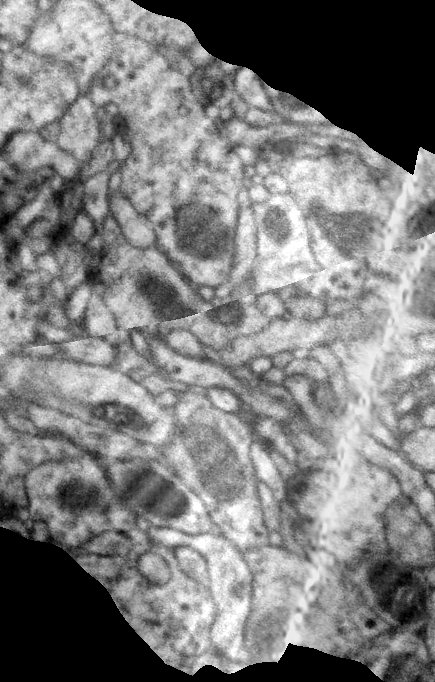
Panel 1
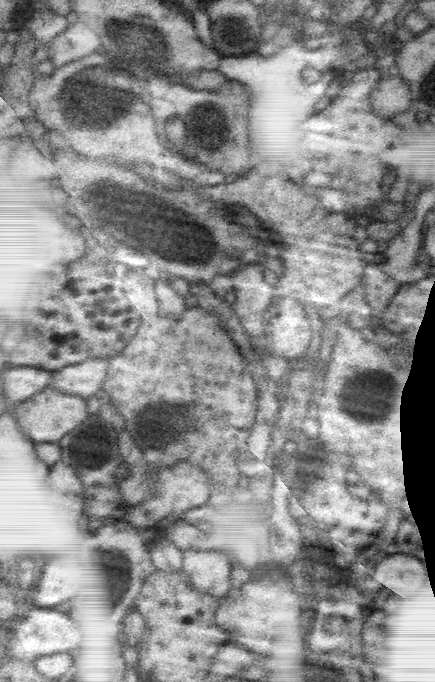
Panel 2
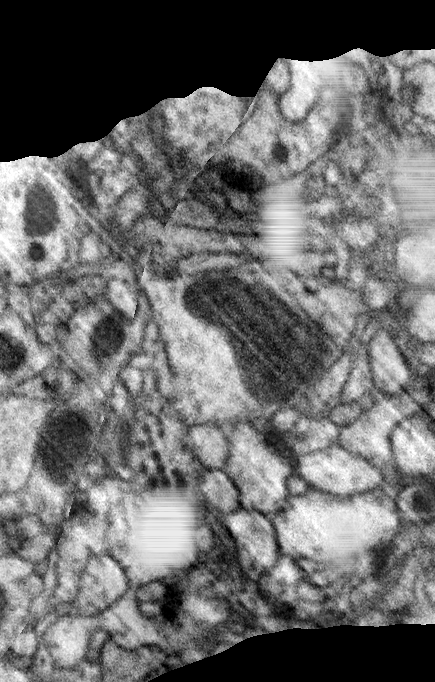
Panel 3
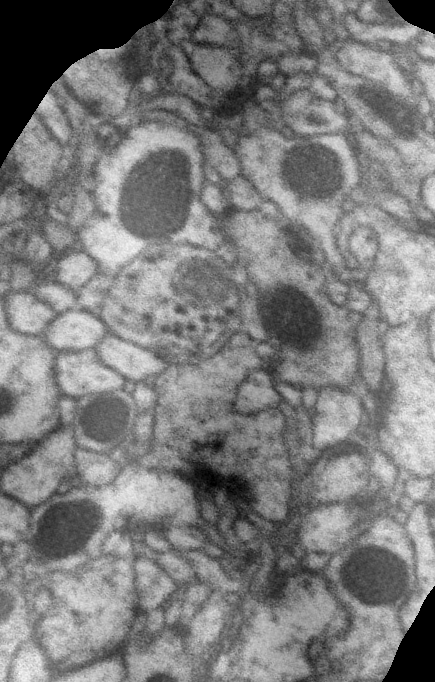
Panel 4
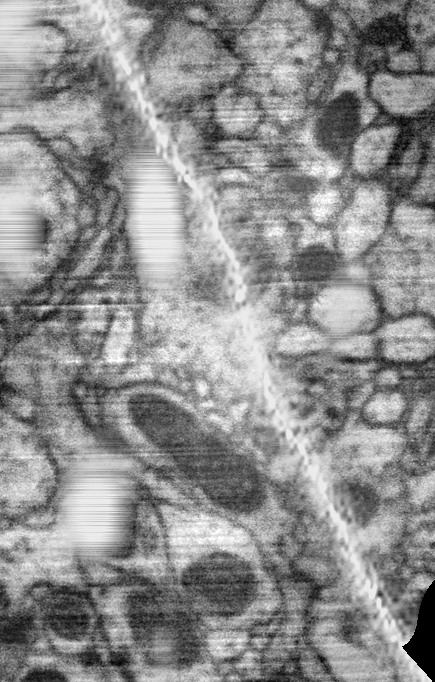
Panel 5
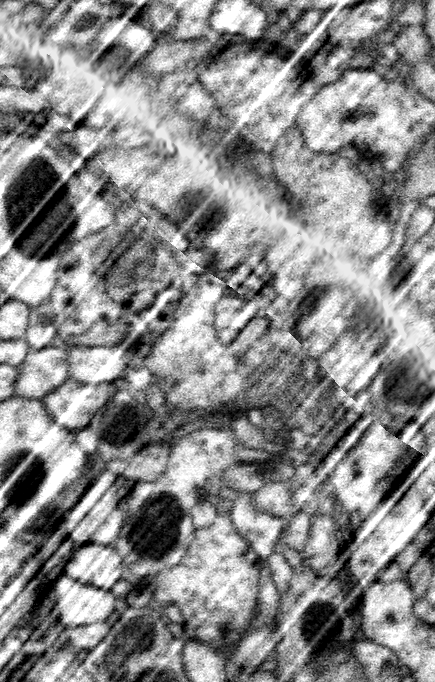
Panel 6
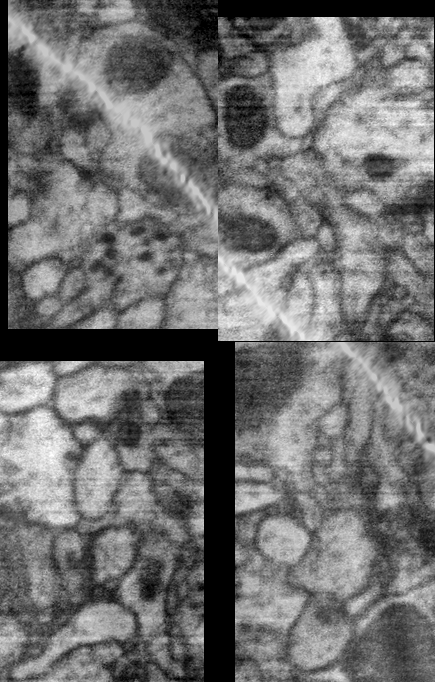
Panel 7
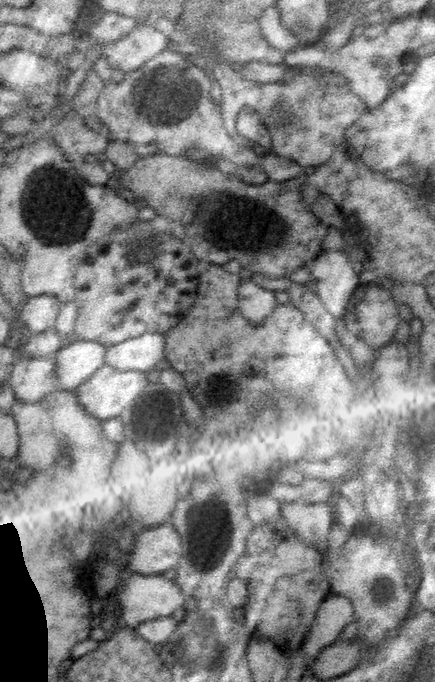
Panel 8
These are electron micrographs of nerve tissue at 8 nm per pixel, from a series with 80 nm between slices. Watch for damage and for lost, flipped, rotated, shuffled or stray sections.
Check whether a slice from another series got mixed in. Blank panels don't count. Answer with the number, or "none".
1

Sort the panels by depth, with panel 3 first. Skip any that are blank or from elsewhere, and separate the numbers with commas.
3, 7, 5, 2, 8, 4, 6

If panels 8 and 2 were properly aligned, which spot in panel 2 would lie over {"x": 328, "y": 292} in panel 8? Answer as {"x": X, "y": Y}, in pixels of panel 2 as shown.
{"x": 244, "y": 301}

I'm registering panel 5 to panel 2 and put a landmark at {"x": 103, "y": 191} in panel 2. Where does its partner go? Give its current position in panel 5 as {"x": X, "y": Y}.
{"x": 234, "y": 496}

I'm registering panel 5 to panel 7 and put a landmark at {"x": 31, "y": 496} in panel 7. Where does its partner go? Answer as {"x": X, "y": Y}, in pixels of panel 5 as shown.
{"x": 428, "y": 231}

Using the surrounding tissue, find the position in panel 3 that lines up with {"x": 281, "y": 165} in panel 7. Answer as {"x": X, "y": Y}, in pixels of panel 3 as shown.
{"x": 36, "y": 314}

